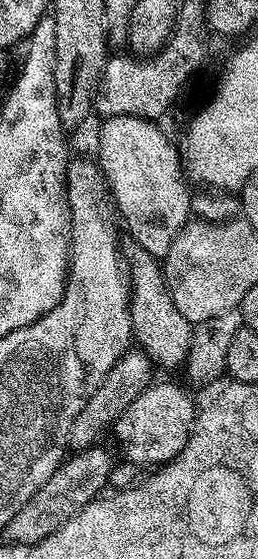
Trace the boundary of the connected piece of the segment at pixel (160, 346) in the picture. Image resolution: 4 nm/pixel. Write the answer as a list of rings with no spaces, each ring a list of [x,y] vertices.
[[[131,243],[130,249],[127,250],[124,256],[130,259],[128,262],[128,293],[129,293],[129,314],[130,314],[130,329],[131,335],[143,352],[150,357],[151,361],[158,367],[164,368],[178,367],[185,361],[186,353],[189,351],[190,334],[192,324],[182,316],[172,301],[169,290],[166,288],[165,274],[163,265],[152,254],[148,254],[138,244]]]

